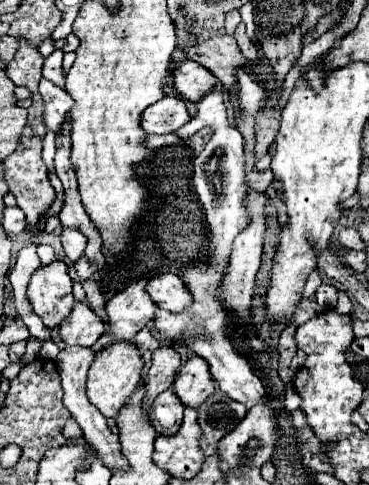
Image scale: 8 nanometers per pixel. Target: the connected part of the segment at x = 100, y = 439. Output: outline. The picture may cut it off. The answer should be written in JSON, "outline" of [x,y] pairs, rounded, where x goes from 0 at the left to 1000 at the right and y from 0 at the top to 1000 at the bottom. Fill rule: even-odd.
{"outline":[[[173,715],[157,736],[152,736],[152,753],[157,753],[157,769],[168,777],[168,802],[173,802],[173,835],[179,843],[195,852],[195,860],[211,868],[222,893],[228,893],[228,905],[266,930],[276,955],[287,963],[320,963],[320,967],[336,967],[341,963],[341,946],[325,938],[325,918],[320,918],[320,901],[298,889],[298,880],[287,876],[287,860],[255,839],[244,835],[238,819],[233,819],[233,769],[238,769],[238,757],[249,753],[255,744],[255,724],[249,715]]]}

